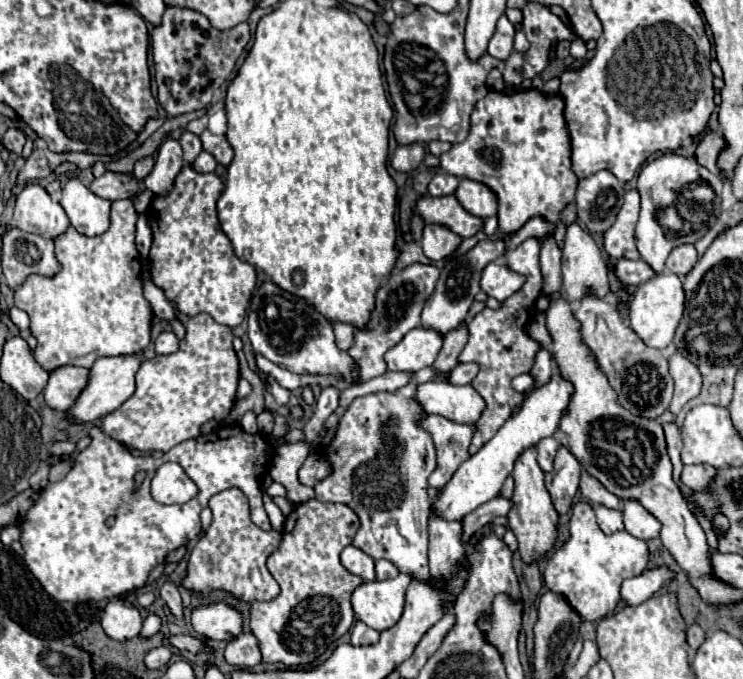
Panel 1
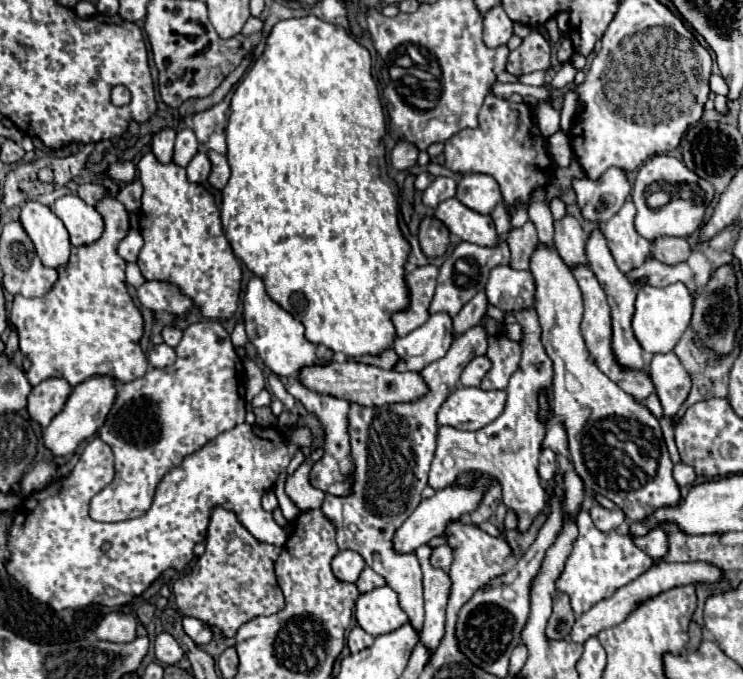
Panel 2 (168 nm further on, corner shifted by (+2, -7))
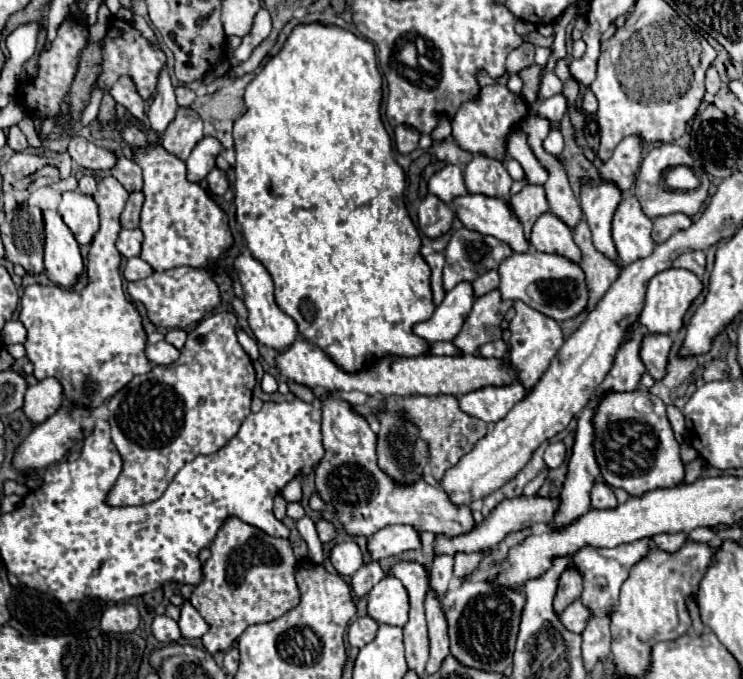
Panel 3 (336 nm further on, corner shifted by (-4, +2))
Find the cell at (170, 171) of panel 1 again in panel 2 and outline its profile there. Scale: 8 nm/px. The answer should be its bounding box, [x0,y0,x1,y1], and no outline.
[152,128,176,164]

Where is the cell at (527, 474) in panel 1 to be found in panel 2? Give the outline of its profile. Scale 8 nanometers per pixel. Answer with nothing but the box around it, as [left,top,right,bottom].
[428,308,552,532]

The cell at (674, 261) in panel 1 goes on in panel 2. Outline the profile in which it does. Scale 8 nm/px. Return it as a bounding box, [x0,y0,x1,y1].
[652,236,690,264]

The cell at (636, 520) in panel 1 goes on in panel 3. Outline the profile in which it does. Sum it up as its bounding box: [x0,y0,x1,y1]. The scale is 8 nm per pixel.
[652,533,688,553]

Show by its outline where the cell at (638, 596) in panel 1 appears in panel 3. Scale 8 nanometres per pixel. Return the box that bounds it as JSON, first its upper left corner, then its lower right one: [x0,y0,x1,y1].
[560,601,592,633]

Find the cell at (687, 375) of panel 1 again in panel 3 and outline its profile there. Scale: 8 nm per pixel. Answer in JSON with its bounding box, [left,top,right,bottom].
[640,335,672,379]

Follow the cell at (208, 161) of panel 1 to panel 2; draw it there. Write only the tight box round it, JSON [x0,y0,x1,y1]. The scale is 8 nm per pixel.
[186,150,212,184]

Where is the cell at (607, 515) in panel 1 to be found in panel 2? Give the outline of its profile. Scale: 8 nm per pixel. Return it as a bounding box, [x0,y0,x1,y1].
[590,506,626,532]

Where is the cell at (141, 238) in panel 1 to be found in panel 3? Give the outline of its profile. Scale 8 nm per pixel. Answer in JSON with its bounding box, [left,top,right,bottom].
[116,229,142,259]

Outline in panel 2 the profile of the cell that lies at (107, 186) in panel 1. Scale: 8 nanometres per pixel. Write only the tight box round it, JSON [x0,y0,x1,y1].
[78,184,104,206]

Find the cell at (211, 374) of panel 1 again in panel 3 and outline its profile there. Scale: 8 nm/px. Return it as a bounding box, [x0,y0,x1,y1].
[106,311,256,507]

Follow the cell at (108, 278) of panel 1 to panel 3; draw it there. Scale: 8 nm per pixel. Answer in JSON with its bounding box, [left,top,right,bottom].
[18,175,152,407]

